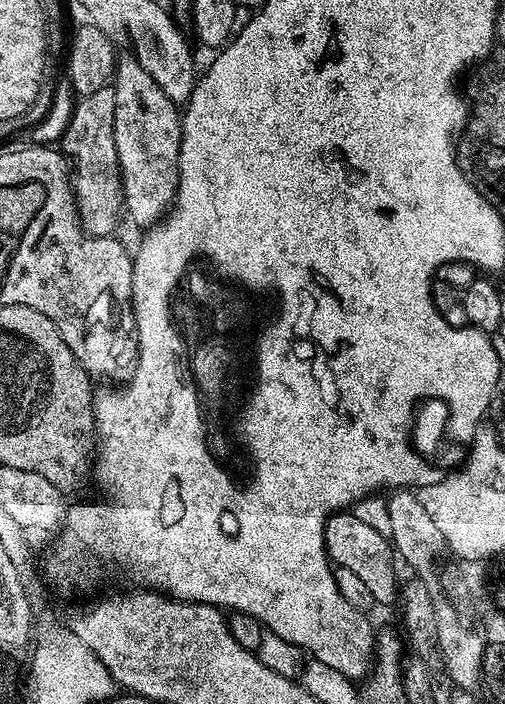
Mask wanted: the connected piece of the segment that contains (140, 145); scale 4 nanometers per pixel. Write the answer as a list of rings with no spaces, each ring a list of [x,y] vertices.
[[[131,54],[121,55],[116,62],[116,74],[111,83],[114,90],[114,146],[118,150],[120,174],[124,182],[124,212],[140,227],[147,230],[171,209],[180,181],[180,126],[181,109],[142,70],[142,66]]]

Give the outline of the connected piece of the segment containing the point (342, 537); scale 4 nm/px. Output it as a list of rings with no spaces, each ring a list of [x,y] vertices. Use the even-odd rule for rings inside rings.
[[[345,510],[329,516],[324,527],[324,545],[328,551],[328,559],[336,568],[345,568],[359,577],[370,590],[377,605],[395,605],[398,600],[398,564],[394,559],[394,549],[389,537],[354,513],[355,511]]]

